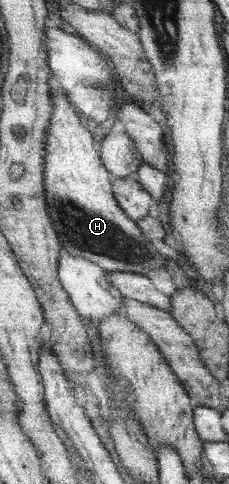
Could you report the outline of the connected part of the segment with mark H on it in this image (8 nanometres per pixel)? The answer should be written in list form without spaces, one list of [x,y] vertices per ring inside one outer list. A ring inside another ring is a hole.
[[[52,88],[53,118],[48,128],[46,140],[45,189],[47,189],[48,213],[52,216],[57,232],[60,233],[63,250],[73,256],[82,256],[110,272],[127,271],[142,274],[145,270],[163,268],[165,258],[157,252],[151,241],[145,236],[136,220],[133,220],[117,202],[113,192],[115,175],[105,168],[101,158],[102,142],[97,142],[93,134],[84,125],[84,118],[73,112],[70,102],[61,98],[61,90]]]

